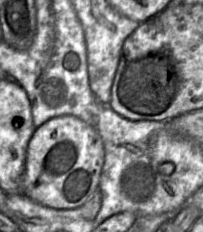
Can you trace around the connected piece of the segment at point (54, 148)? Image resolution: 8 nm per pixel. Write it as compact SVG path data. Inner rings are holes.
M73 115L52 118L29 141L22 194L53 209L80 208L99 189L104 157L102 139L91 125Z

